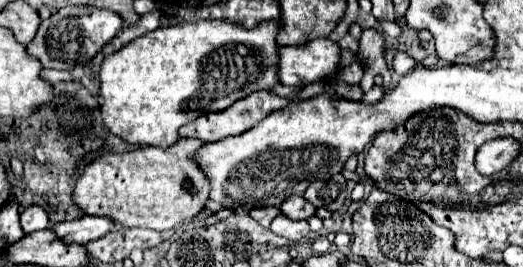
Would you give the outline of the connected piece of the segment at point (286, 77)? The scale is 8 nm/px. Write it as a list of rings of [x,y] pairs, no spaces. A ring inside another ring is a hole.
[[[329,38],[279,48],[277,80],[287,86],[305,86],[331,76],[339,62],[339,46]]]

